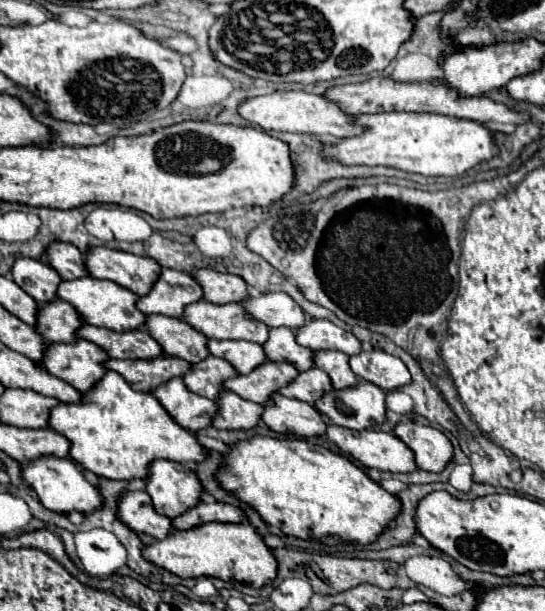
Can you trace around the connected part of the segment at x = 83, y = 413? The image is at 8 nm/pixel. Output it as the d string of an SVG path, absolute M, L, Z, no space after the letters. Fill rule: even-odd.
M106 370L88 392L82 392L78 404L60 402L54 406L48 412L48 428L68 438L68 458L72 462L82 470L110 480L146 478L148 466L156 458L200 462L206 456L206 450L196 442L194 434L178 426L152 394L132 390L128 382L112 370Z

